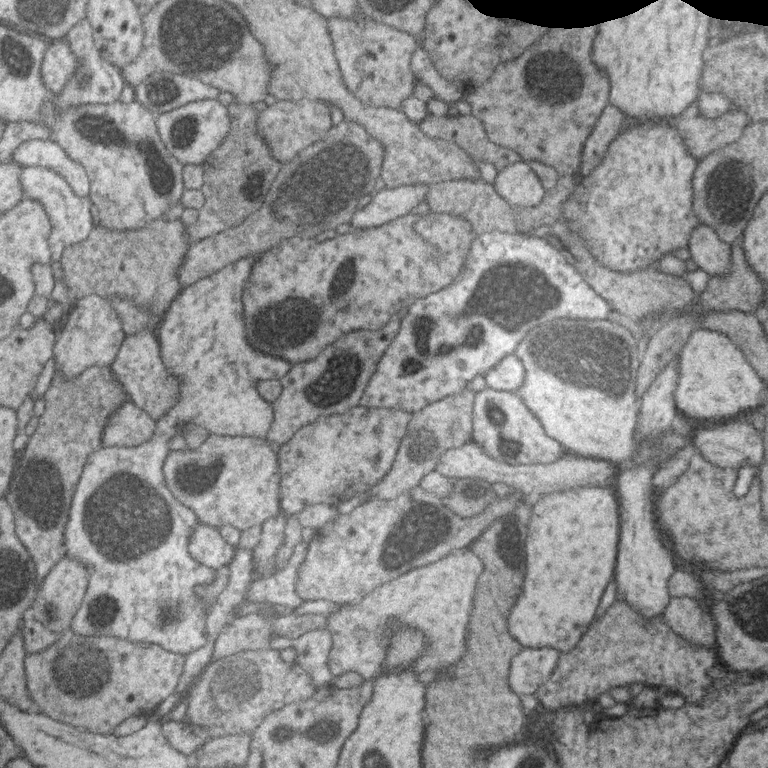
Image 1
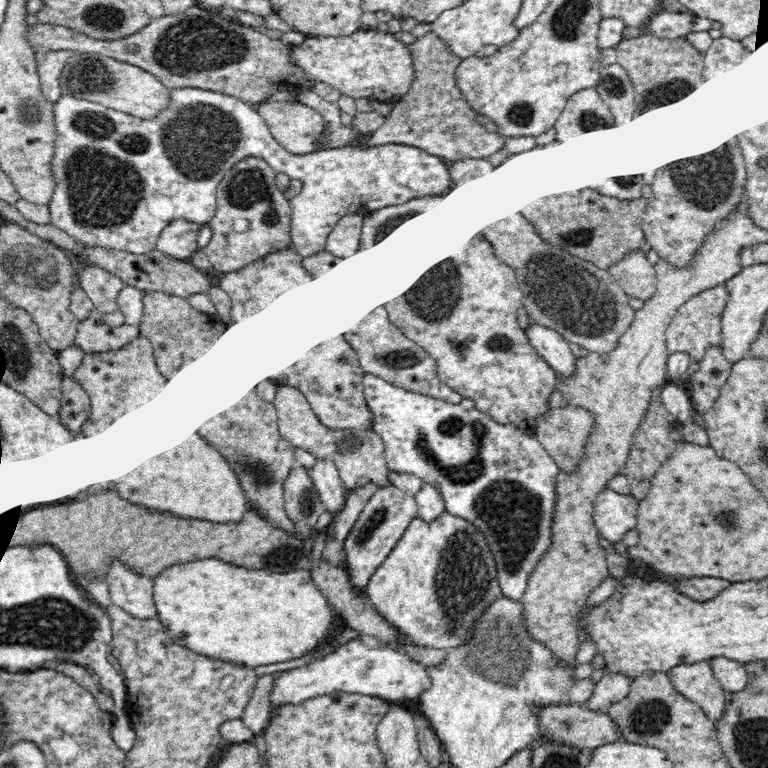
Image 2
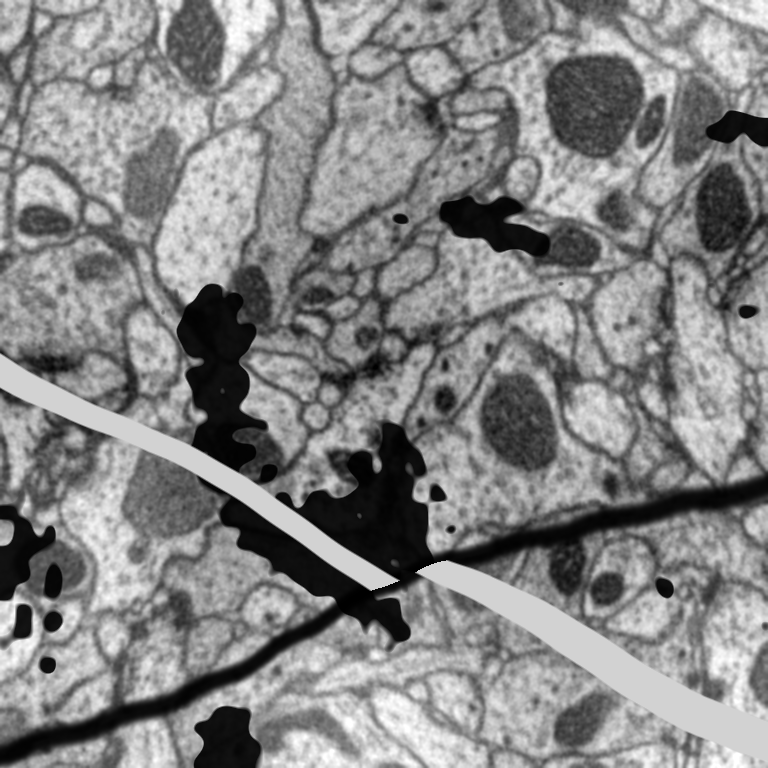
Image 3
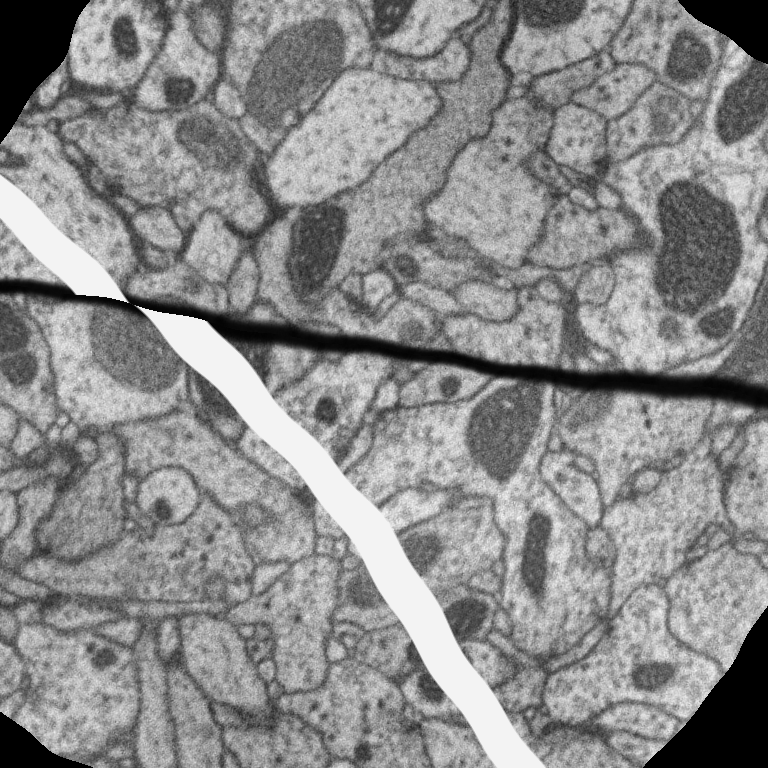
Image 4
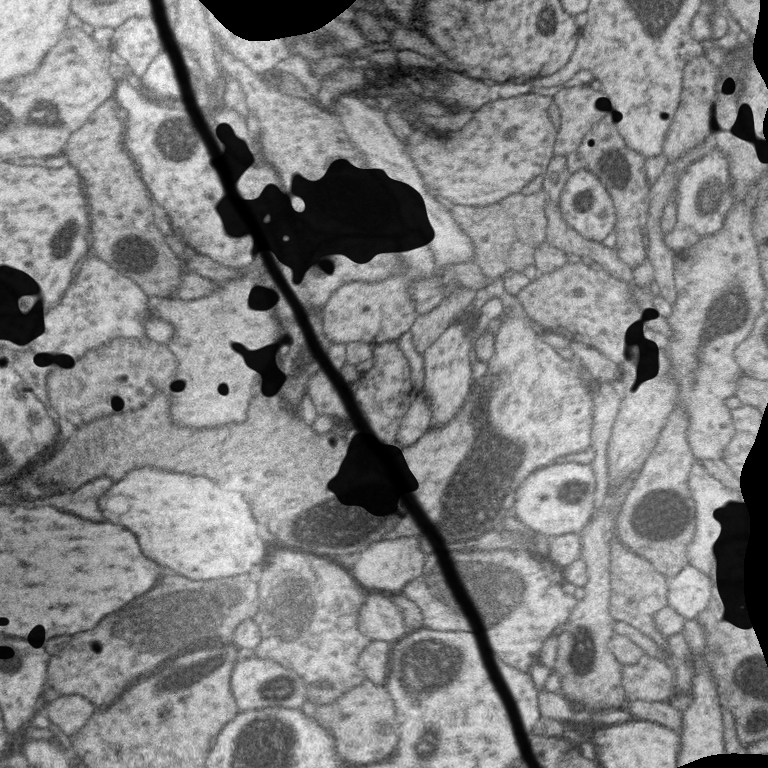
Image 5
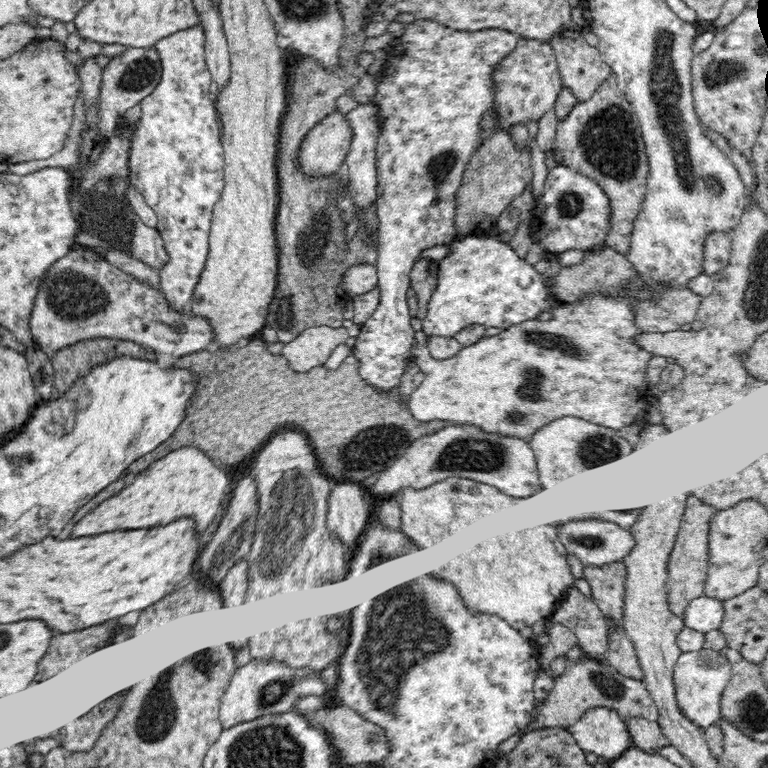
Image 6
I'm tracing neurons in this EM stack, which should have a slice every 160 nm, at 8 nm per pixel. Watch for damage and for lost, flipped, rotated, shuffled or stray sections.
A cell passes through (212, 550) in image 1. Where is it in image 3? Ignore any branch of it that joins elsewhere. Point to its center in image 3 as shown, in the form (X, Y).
(521, 177)

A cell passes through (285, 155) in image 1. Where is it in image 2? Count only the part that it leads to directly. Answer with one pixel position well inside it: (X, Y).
(633, 272)

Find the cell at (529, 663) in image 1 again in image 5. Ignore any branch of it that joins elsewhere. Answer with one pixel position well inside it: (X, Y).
(83, 502)

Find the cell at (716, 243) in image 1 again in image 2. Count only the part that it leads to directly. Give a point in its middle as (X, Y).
(612, 689)

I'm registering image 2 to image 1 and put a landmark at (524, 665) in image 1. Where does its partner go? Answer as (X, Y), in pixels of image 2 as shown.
(146, 596)

